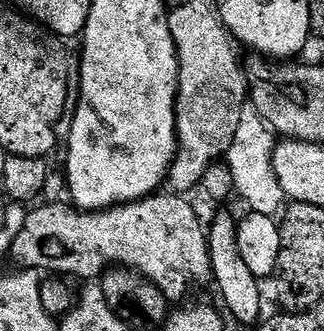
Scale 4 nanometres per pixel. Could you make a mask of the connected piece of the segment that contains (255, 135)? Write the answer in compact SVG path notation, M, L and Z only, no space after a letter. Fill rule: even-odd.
M250 103L244 105L241 111L241 123L237 123L237 135L233 135L233 147L229 147L225 160L233 171L236 194L247 200L246 208L253 213L264 213L267 217L275 217L285 205L283 188L273 167L276 144L275 130L259 114L257 107Z

